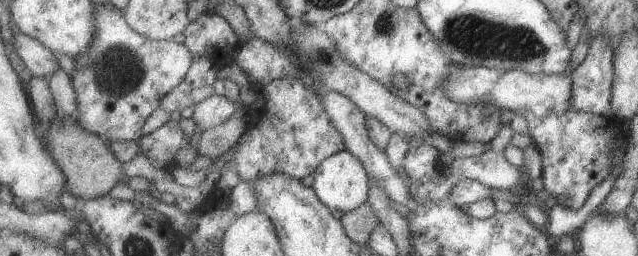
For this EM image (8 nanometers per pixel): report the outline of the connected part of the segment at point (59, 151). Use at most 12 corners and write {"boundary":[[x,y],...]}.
{"boundary":[[76,117],[48,126],[52,150],[82,202],[127,177],[106,138]]}

